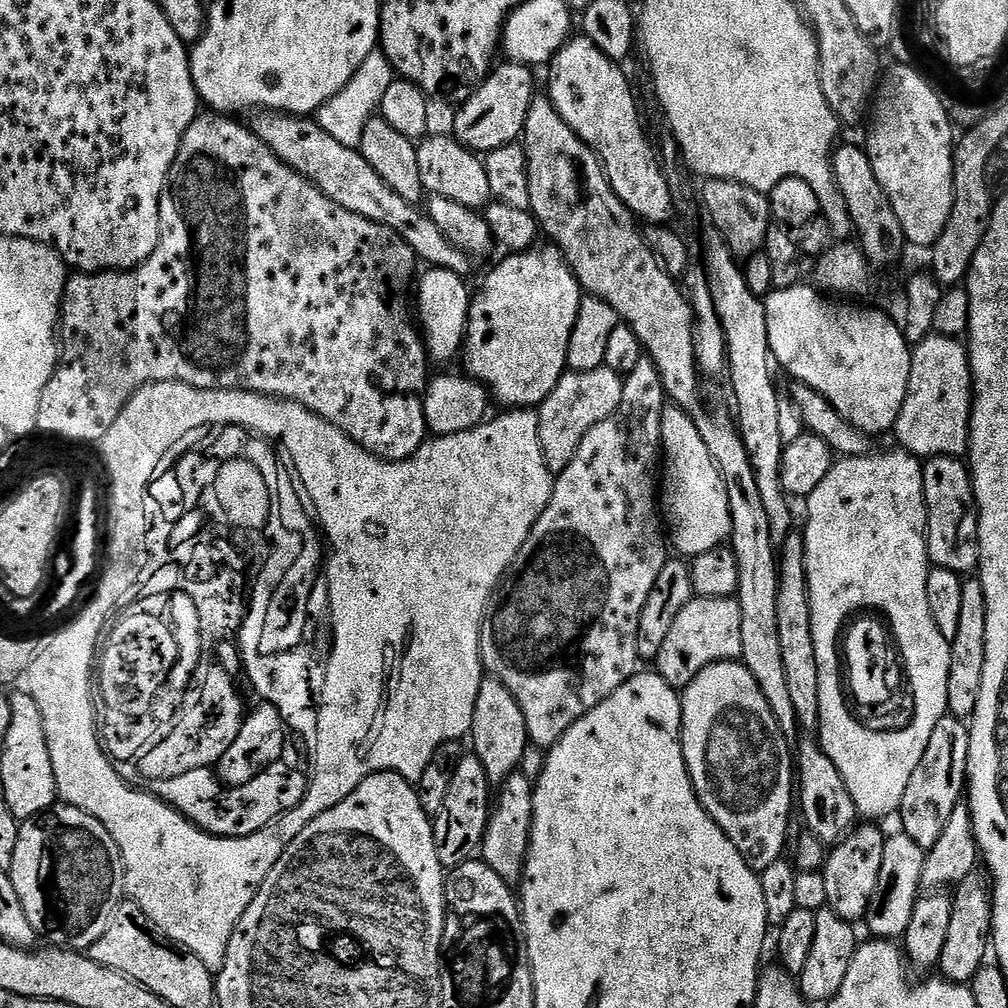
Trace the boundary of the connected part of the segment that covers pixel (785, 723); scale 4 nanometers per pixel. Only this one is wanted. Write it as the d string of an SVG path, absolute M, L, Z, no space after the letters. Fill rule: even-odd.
M537 94L532 98L532 105L526 114L522 145L526 154L529 174L530 211L539 224L539 231L548 235L553 245L559 248L565 262L572 267L572 273L578 278L581 289L587 295L602 298L620 315L621 321L638 334L647 359L654 362L658 370L667 399L675 407L683 408L700 428L702 438L706 442L706 450L710 450L710 458L718 466L724 479L724 485L730 498L730 518L732 519L732 535L730 547L738 562L740 585L735 599L740 601L742 610L742 654L740 660L745 668L754 674L766 702L770 702L770 710L774 710L774 718L784 735L792 738L798 732L794 702L790 698L790 686L786 682L786 665L782 663L782 638L778 638L778 590L780 589L780 570L778 567L778 552L770 538L770 518L766 518L766 510L758 491L758 481L754 476L754 466L750 462L750 454L740 437L739 427L731 419L724 416L712 417L704 409L704 392L700 389L702 373L700 363L696 361L696 321L692 315L692 305L675 279L668 275L662 266L658 266L658 258L650 254L650 246L646 246L644 233L637 217L614 194L608 181L604 164L596 151L558 114L547 95Z

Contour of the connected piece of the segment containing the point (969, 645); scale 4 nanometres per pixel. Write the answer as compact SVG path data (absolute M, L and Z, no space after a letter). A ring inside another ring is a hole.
M978 578L964 580L958 634L954 634L950 643L952 653L950 654L947 715L968 722L976 713L978 694L982 694L982 670L986 670L986 594Z

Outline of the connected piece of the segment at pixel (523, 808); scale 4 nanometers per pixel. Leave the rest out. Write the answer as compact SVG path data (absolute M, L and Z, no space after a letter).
M519 770L510 774L504 783L499 785L494 803L488 813L488 825L484 831L484 840L478 849L479 859L483 860L502 882L510 886L519 885L524 879L524 863L528 857L528 847L532 837L532 819L534 818L534 782L526 778Z

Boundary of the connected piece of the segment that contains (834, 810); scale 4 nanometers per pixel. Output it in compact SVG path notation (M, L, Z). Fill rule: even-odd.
M804 738L794 748L794 776L798 781L798 808L804 811L804 824L809 833L815 836L824 846L835 846L857 827L858 813L854 798L850 798L850 790L846 790L846 782L842 774L838 774L838 766L830 762L830 754L820 744L819 739Z

